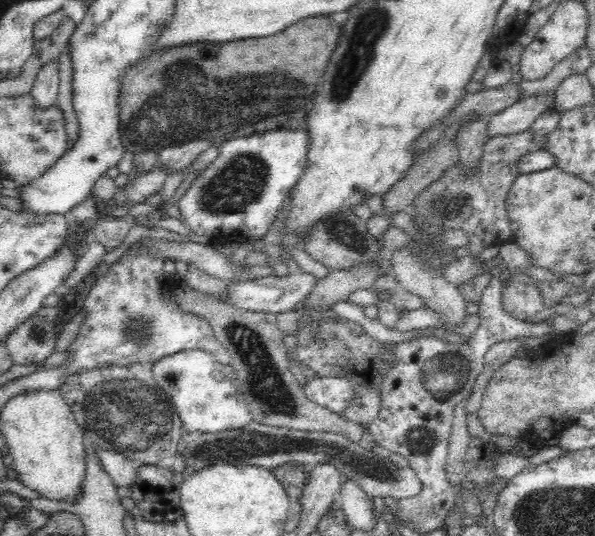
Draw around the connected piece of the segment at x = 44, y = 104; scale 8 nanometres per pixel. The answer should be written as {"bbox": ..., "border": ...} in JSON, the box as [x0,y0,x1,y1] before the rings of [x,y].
{"bbox":[30,61,60,110],"border":[[[58,61],[48,62],[40,69],[30,91],[35,104],[34,108],[43,110],[56,105],[58,83],[60,81],[58,77],[60,77],[58,74]]]}

